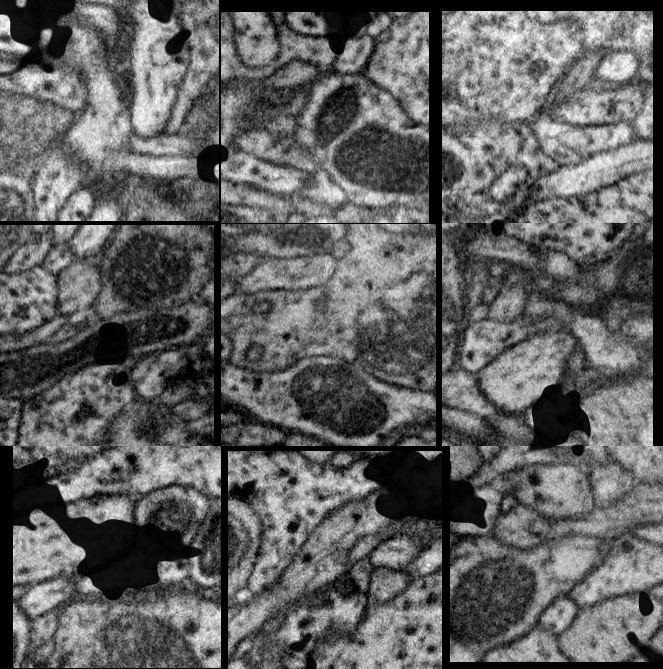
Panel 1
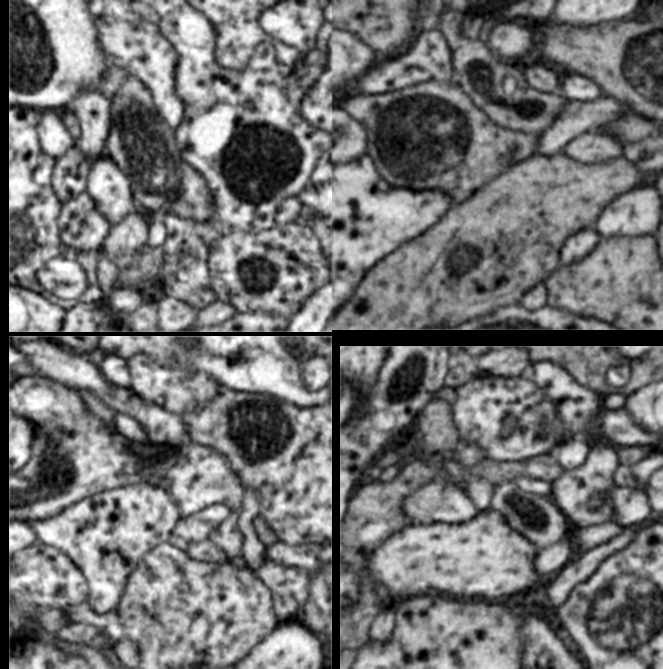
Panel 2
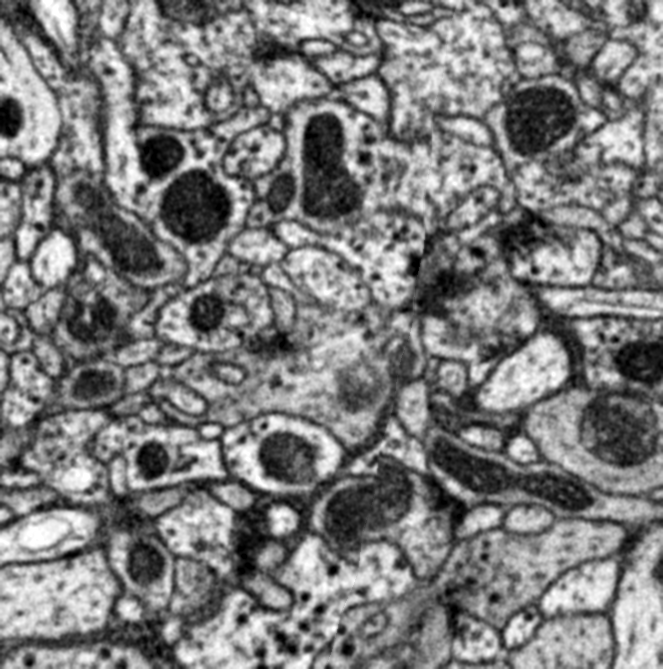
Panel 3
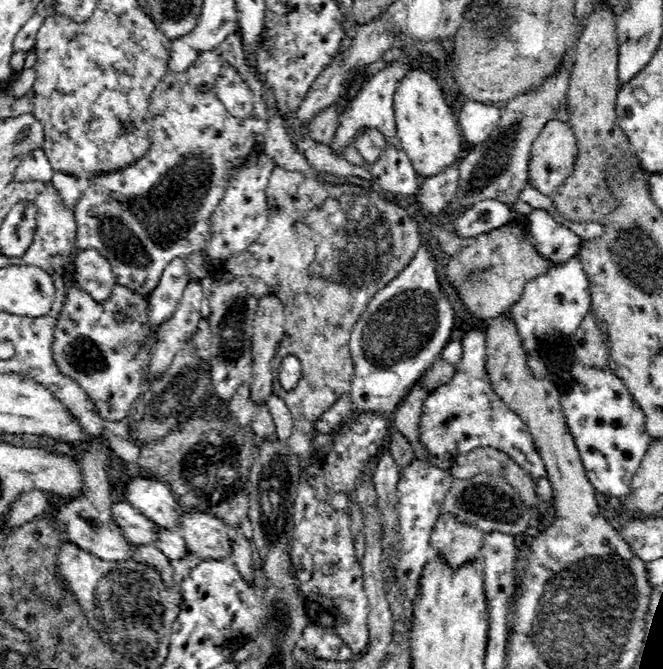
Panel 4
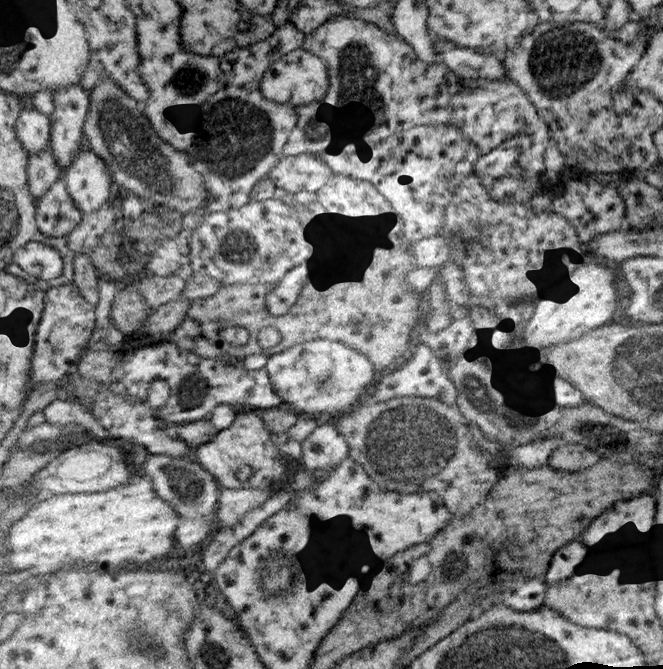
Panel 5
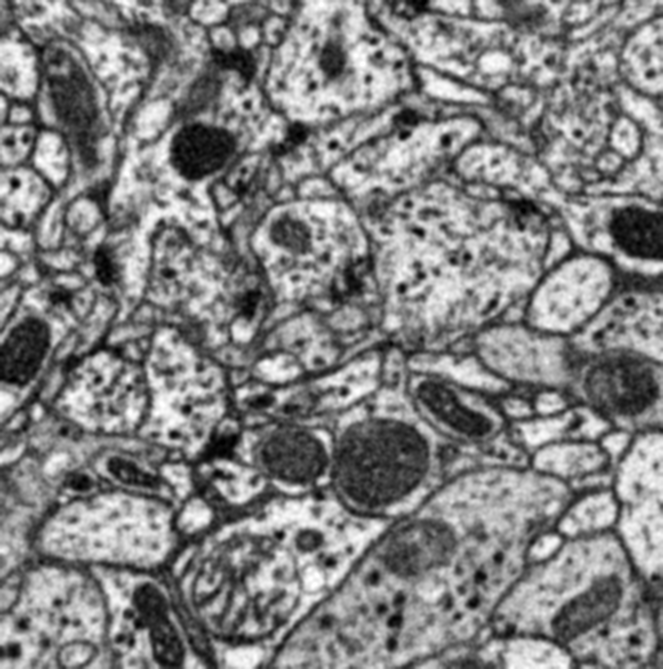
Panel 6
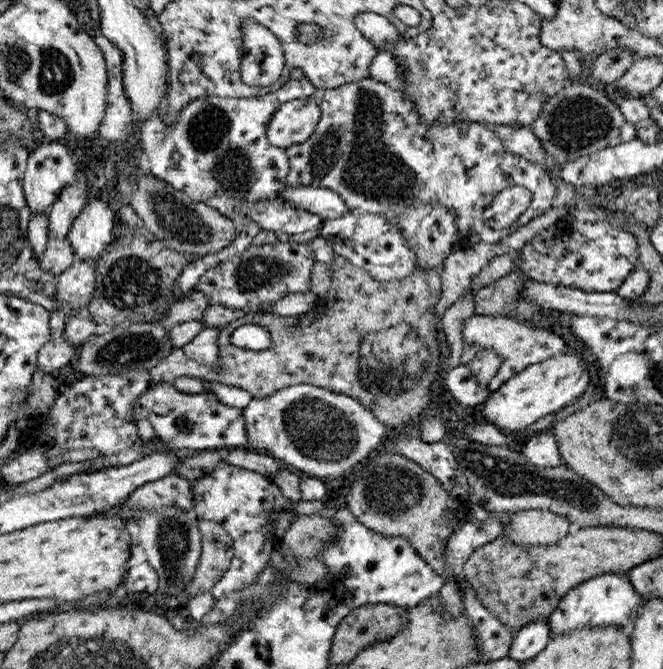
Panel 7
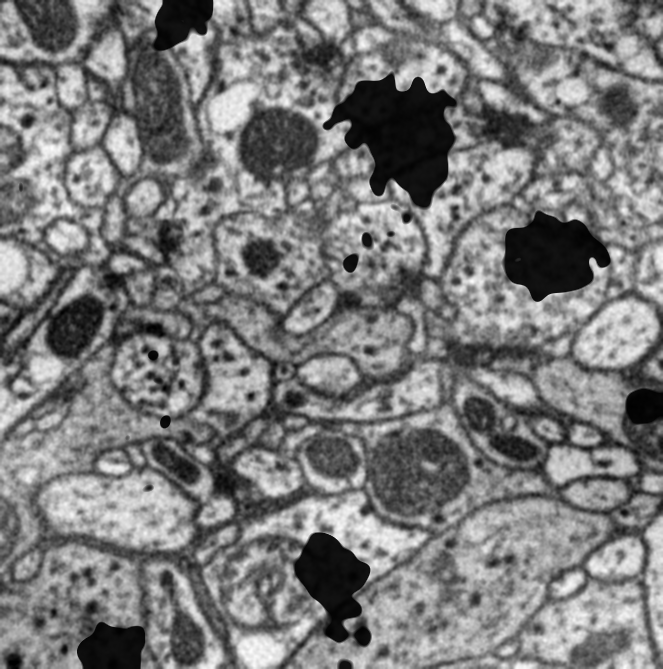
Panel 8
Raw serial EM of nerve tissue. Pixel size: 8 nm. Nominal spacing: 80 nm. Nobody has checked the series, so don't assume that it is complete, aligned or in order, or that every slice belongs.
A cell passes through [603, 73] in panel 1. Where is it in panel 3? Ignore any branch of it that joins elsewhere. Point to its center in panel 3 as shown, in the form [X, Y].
[608, 64]

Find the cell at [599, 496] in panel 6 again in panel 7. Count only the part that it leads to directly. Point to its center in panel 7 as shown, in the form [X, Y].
[606, 600]

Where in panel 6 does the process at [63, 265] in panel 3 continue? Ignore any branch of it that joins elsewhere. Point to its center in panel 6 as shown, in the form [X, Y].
[49, 158]

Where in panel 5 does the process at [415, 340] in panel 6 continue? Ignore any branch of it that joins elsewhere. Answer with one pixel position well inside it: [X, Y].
[505, 250]

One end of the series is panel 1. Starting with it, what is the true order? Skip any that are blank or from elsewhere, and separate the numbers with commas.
1, 4, 7, 3, 5, 2, 8, 6

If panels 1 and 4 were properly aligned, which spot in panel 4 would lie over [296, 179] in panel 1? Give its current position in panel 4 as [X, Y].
[168, 293]

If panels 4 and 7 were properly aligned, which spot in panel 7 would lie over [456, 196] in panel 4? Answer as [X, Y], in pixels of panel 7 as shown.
[464, 450]

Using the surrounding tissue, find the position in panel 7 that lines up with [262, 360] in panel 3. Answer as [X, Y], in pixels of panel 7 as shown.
[296, 329]

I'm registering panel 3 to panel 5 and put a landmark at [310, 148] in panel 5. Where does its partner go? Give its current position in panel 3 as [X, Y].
[275, 221]

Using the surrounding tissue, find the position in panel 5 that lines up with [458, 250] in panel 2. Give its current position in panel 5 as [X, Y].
[451, 557]

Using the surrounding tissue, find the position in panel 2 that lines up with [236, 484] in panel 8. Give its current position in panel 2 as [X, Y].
[584, 518]

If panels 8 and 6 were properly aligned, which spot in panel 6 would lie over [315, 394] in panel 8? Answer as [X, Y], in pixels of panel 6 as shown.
[270, 395]

